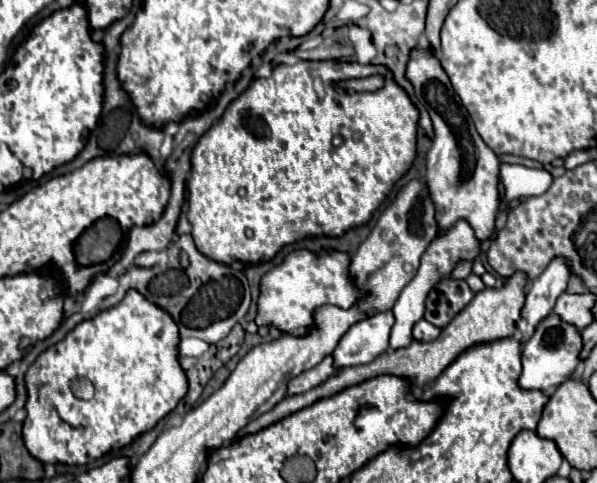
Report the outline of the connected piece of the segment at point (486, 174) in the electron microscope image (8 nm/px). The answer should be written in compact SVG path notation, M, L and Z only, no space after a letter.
M415 48L411 52L407 78L413 82L415 96L427 108L435 128L435 140L427 154L425 180L431 202L435 204L435 220L439 226L437 234L447 232L447 228L453 228L459 220L467 220L475 232L475 238L483 242L495 232L495 218L499 210L499 160L477 134L471 116L455 94L445 70L433 56L431 48Z

